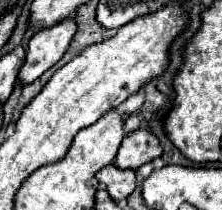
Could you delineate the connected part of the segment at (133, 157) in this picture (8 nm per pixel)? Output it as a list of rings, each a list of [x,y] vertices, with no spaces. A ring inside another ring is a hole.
[[[137,129],[129,133],[115,157],[115,165],[121,169],[139,169],[141,165],[153,161],[155,157],[161,157],[161,145],[157,137],[151,131]],[[139,165],[139,167],[137,167]]]

